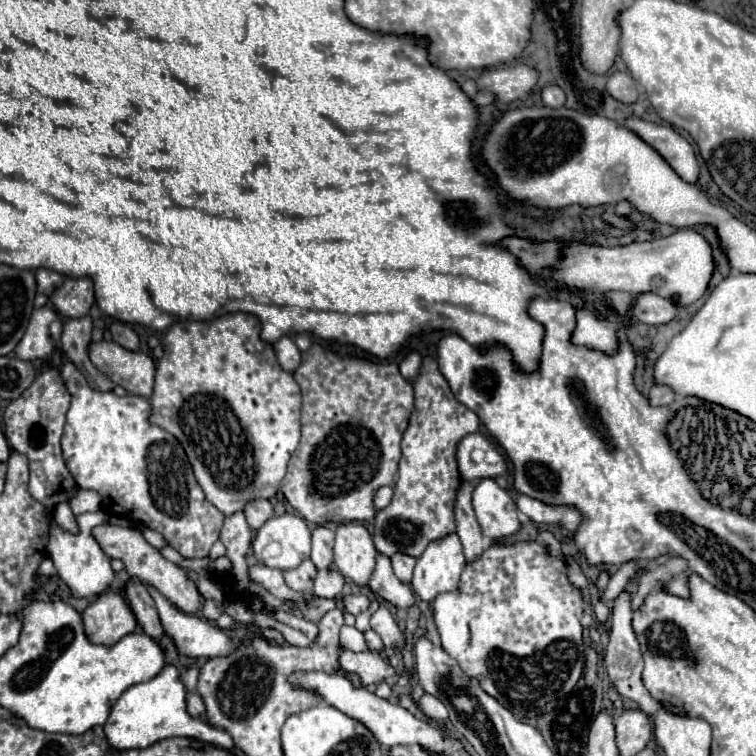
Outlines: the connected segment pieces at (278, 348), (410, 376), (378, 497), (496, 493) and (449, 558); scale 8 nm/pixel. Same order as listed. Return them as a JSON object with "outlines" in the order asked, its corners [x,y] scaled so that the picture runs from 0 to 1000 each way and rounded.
{"outlines":[[[[373,446],[370,451],[362,454],[362,464],[373,488],[378,488],[381,493],[389,493],[389,488],[397,483],[397,464],[392,454],[384,446]]],[[[553,467],[537,470],[537,472],[529,478],[529,493],[532,493],[532,499],[537,499],[540,504],[548,504],[548,501],[553,499],[556,483],[558,483],[558,472],[556,472]]],[[[503,644],[495,655],[495,668],[497,673],[508,673],[519,663],[519,644]]],[[[653,634],[632,636],[624,663],[630,687],[643,710],[664,713],[688,702],[685,671],[672,649],[659,644]]],[[[603,708],[571,716],[550,745],[545,776],[548,784],[571,798],[577,787],[606,779],[608,758],[616,747],[611,734],[611,718]]]]}

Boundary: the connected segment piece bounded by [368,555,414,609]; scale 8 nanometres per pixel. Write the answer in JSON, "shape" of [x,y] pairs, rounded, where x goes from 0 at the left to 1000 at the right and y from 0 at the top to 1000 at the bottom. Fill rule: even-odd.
{"shape":[[[500,734],[497,753],[489,763],[487,776],[492,779],[492,784],[497,790],[513,795],[516,800],[521,800],[526,806],[542,806],[548,800],[548,784],[545,784],[542,774],[534,774],[524,766],[516,739],[508,734]]]}

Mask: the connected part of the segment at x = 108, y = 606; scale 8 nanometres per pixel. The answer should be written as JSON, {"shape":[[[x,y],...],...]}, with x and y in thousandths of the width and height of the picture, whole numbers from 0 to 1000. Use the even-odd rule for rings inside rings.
{"shape":[[[140,782],[108,811],[114,843],[127,853],[151,853],[180,835],[180,819],[161,787]]]}

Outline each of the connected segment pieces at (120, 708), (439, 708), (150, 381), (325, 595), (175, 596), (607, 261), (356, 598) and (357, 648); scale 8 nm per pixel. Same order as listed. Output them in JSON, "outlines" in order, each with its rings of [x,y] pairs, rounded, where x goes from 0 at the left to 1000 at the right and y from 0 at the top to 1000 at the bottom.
{"outlines":[[[[220,880],[204,898],[193,903],[175,906],[161,917],[161,922],[151,930],[143,954],[138,956],[138,970],[143,985],[153,993],[167,991],[193,991],[222,975],[254,975],[272,980],[278,985],[307,991],[307,975],[296,964],[286,964],[265,951],[254,951],[246,940],[246,911],[238,901],[238,890],[230,880]]],[[[561,917],[556,922],[554,931],[557,939],[570,951],[582,956],[589,956],[593,951],[593,938],[590,933],[585,933],[585,927],[579,927],[579,922]]],[[[122,451],[116,472],[124,485],[146,499],[148,507],[161,509],[169,520],[198,525],[204,509],[204,478],[185,467],[169,464],[151,451]]],[[[426,753],[415,766],[413,784],[426,792],[444,792],[455,776],[455,763],[444,753]]],[[[132,694],[132,697],[127,697],[122,702],[122,710],[130,713],[132,726],[146,739],[164,742],[167,755],[172,758],[172,763],[180,763],[180,766],[193,769],[201,776],[206,776],[238,808],[243,808],[243,811],[259,811],[265,806],[265,800],[267,800],[270,792],[262,784],[259,774],[249,766],[249,761],[238,750],[233,750],[230,745],[225,745],[222,739],[217,739],[209,726],[204,726],[198,718],[193,718],[193,713],[188,710],[188,705],[183,700],[167,700],[167,697],[159,697],[159,694]]],[[[897,303],[884,313],[868,313],[862,319],[836,321],[828,327],[796,327],[757,319],[754,327],[743,329],[733,319],[704,321],[685,313],[672,313],[664,319],[664,324],[677,332],[688,343],[688,351],[693,351],[698,358],[714,366],[730,366],[733,372],[751,380],[791,388],[828,385],[836,390],[860,385],[873,393],[894,393],[902,406],[915,403],[934,388],[944,361],[942,327],[918,303]]],[[[479,784],[460,787],[460,790],[455,790],[452,795],[455,795],[458,808],[466,811],[466,813],[474,813],[474,811],[479,811],[479,808],[484,808],[484,806],[489,803],[489,790],[484,790],[484,787],[479,787]]],[[[455,827],[455,829],[450,832],[450,851],[452,851],[458,858],[468,861],[468,864],[487,861],[487,853],[484,853],[484,848],[481,848],[481,840],[479,840],[471,829]]]]}

